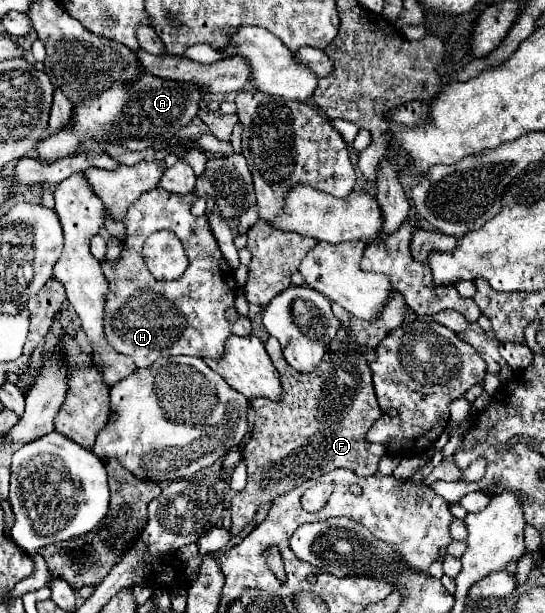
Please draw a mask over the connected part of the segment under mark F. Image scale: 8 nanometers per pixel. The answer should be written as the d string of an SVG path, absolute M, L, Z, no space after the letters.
M393 292L377 318L373 320L361 320L349 314L349 330L341 324L333 342L327 348L327 354L323 362L309 374L293 370L287 360L283 358L281 346L277 339L270 337L265 342L267 354L271 356L273 364L277 366L281 374L281 400L269 400L269 398L257 397L249 400L247 414L249 414L249 432L241 440L241 454L243 462L247 466L247 486L243 492L233 496L231 500L231 534L239 536L245 526L249 526L255 520L255 514L259 506L271 504L277 496L293 490L295 486L301 486L303 482L311 478L319 478L335 468L349 468L359 476L371 476L379 468L379 460L385 456L385 446L381 444L367 444L365 434L375 424L377 418L381 418L381 408L375 400L373 382L371 382L371 368L365 358L365 348L375 348L393 328L397 328L409 306L405 298L397 292Z

